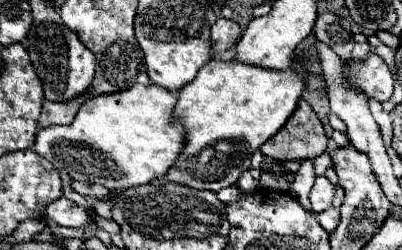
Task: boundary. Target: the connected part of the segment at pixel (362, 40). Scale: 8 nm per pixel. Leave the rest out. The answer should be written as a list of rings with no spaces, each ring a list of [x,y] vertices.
[[[356,34],[354,36],[356,40],[356,46],[354,46],[354,52],[352,52],[352,58],[354,60],[364,60],[366,54],[370,52],[370,44],[368,44],[368,38],[364,34]]]

